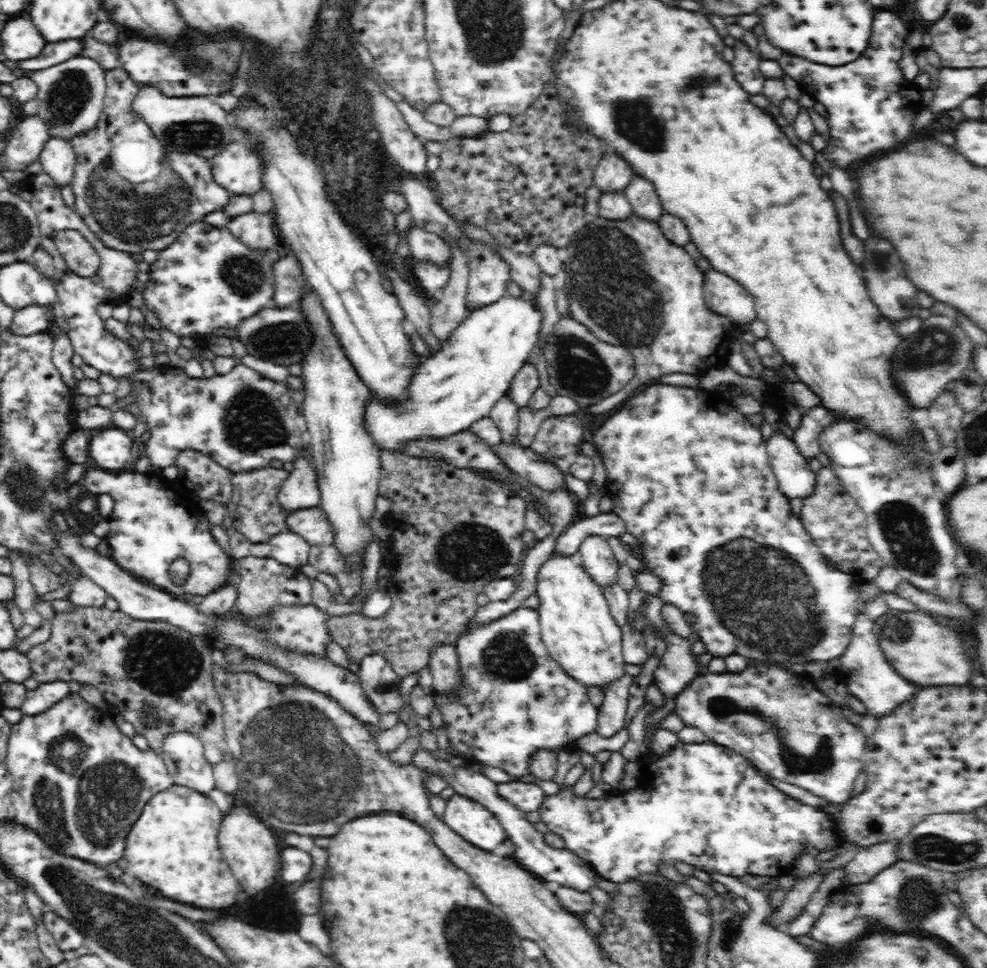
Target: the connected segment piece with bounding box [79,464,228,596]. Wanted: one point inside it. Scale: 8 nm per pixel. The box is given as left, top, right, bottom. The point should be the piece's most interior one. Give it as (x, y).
(149, 529)

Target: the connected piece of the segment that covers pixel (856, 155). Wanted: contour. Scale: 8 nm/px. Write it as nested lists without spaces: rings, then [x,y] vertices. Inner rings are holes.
[[[889,8],[877,9],[868,48],[852,64],[844,64],[844,68],[814,68],[812,62],[802,57],[794,58],[790,53],[782,54],[778,60],[782,70],[800,84],[803,92],[826,106],[832,140],[823,153],[838,166],[856,166],[862,160],[876,156],[876,150],[896,148],[912,136],[914,118],[920,112],[920,94],[914,96],[912,90],[920,87],[906,80],[898,66],[910,32]]]

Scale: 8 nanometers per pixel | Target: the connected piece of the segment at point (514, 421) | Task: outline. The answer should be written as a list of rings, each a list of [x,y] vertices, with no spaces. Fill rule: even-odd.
[[[507,396],[496,402],[495,408],[490,412],[490,419],[500,430],[503,446],[507,448],[522,448],[519,444],[519,408]]]

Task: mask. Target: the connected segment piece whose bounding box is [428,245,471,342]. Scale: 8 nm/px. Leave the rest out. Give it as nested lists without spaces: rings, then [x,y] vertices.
[[[449,245],[449,247],[453,254],[450,278],[447,285],[441,288],[441,293],[436,296],[436,302],[429,305],[428,327],[432,335],[442,342],[471,313],[466,309],[468,288],[468,263],[466,262],[468,259],[456,245]]]

